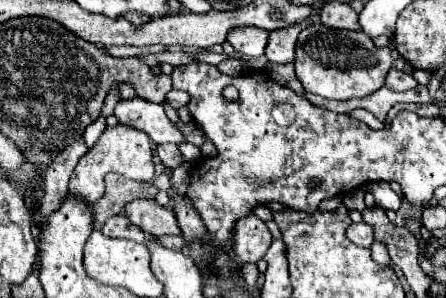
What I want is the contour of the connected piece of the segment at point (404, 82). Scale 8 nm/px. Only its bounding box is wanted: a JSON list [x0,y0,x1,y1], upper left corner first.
[384,67,418,91]

